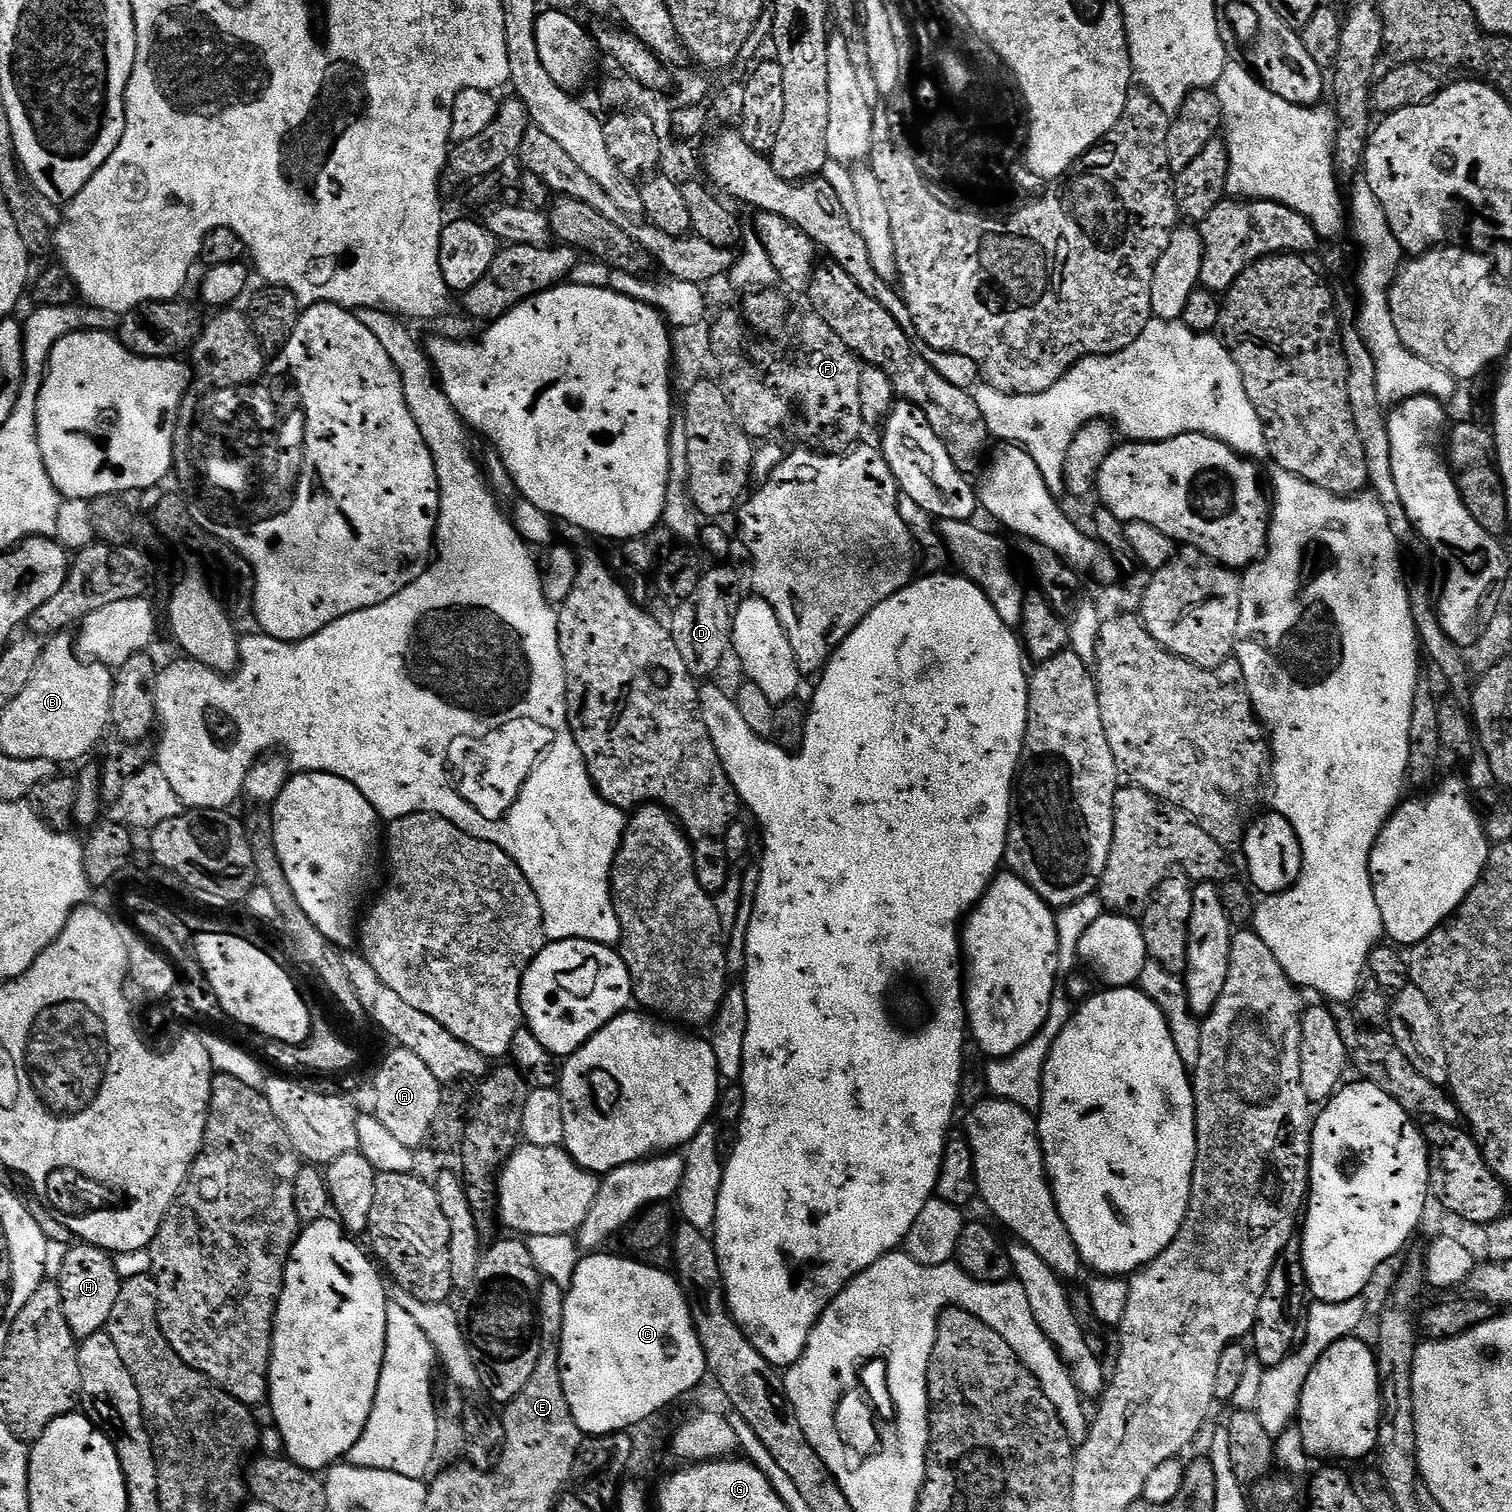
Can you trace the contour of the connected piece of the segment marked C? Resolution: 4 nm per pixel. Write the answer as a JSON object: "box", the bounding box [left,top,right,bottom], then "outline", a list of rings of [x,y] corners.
{"box":[560,1254,709,1437],"outline":[[[588,1254],[581,1259],[579,1266],[574,1270],[572,1284],[567,1288],[564,1297],[564,1325],[560,1335],[560,1373],[562,1374],[562,1390],[566,1390],[566,1402],[570,1402],[570,1414],[574,1414],[574,1422],[578,1422],[581,1432],[585,1437],[608,1436],[612,1433],[625,1432],[642,1422],[643,1419],[655,1417],[667,1404],[675,1402],[679,1396],[692,1392],[704,1376],[709,1375],[706,1354],[698,1342],[698,1334],[694,1330],[692,1315],[688,1309],[688,1297],[680,1281],[671,1271],[662,1268],[651,1268],[630,1260],[623,1255],[600,1256],[604,1254]]]}

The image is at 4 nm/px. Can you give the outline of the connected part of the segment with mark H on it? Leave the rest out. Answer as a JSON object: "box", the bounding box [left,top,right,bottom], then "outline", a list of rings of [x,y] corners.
{"box":[58,1242,122,1341],"outline":[[[83,1242],[75,1246],[69,1247],[58,1283],[66,1322],[77,1341],[82,1341],[107,1329],[110,1310],[114,1310],[114,1302],[118,1302],[122,1279],[115,1270],[113,1257],[103,1248]]]}

